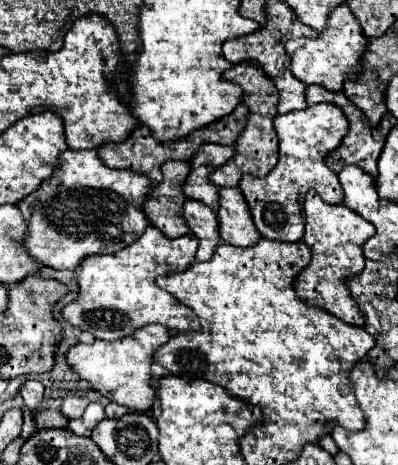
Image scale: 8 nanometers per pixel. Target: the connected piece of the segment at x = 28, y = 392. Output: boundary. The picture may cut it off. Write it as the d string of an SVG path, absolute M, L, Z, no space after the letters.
M29 379L29 381L25 381L25 383L21 385L19 393L21 393L25 405L35 407L35 405L39 405L41 399L43 399L43 385L41 385L39 381L35 381L35 379Z

